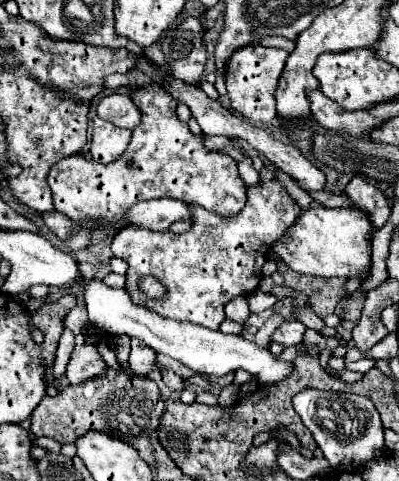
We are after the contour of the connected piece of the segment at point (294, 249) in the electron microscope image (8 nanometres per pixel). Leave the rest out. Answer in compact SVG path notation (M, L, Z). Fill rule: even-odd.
M311 208L305 210L297 224L291 226L289 236L275 244L275 254L289 264L289 268L301 274L313 276L341 276L341 278L357 278L365 284L371 278L371 242L377 228L371 226L371 220L365 212L357 208Z

